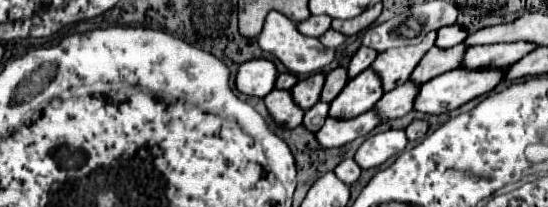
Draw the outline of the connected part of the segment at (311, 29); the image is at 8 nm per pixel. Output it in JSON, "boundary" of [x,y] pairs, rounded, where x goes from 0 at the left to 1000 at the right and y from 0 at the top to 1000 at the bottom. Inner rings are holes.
{"boundary":[[[564,77],[560,97],[542,116],[542,145],[557,174],[575,174],[582,184],[589,155],[597,155],[597,135],[604,135],[604,87],[597,77]]]}

